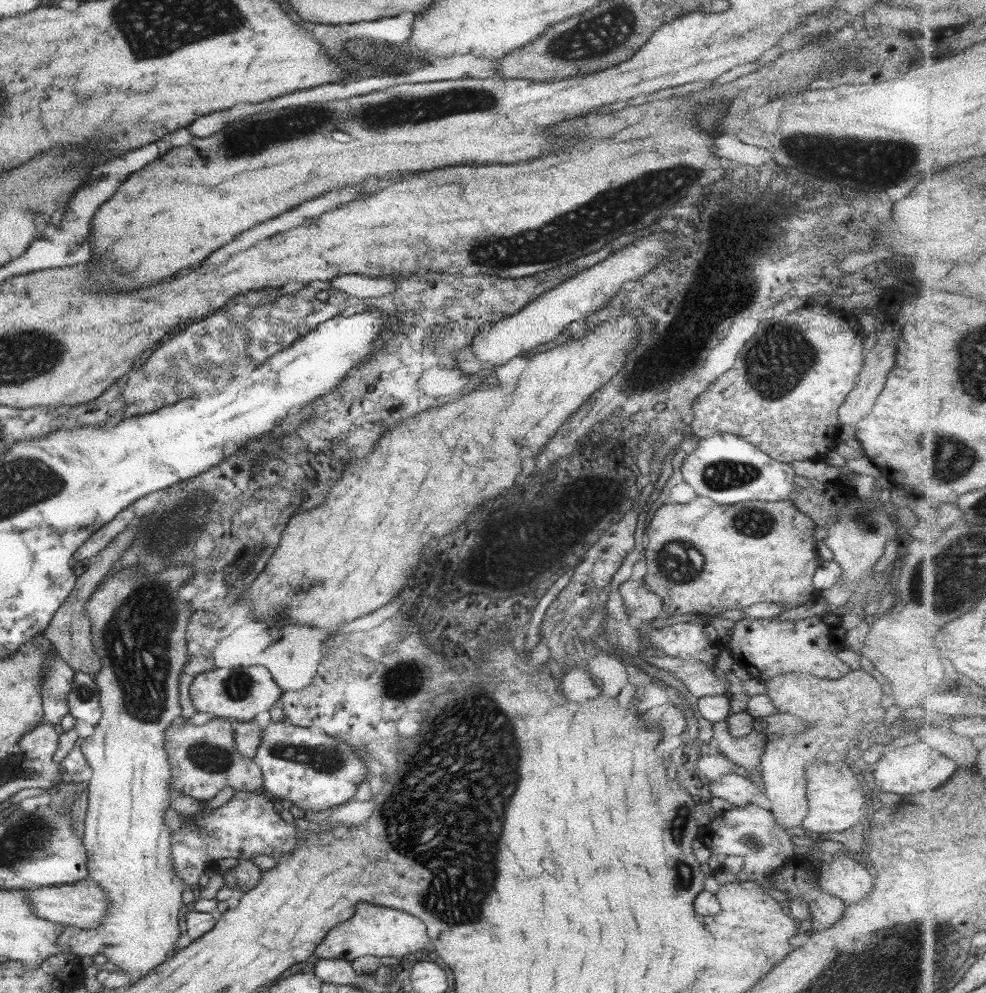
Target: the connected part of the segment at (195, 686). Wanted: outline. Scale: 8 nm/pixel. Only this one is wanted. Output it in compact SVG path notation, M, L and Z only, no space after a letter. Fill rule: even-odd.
M251 665L233 668L216 667L201 672L193 677L188 693L196 712L213 714L213 718L233 717L236 721L247 722L252 721L259 712L268 711L274 704L278 704L281 689L271 678L268 669L261 665Z

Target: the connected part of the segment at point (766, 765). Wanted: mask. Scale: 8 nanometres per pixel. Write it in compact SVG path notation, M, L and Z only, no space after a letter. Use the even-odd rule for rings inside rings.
M863 668L850 669L845 676L836 679L786 672L765 679L763 683L765 695L769 697L775 712L795 715L807 723L807 730L801 734L770 734L759 758L759 785L771 803L768 812L773 816L776 826L788 832L800 826L808 810L805 765L813 761L848 762L848 745L857 742L872 725L891 723L897 713L883 709L880 701L885 694L880 684Z

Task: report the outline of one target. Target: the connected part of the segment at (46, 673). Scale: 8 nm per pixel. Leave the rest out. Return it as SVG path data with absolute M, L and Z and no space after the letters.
M49 652L47 660L43 662L41 682L39 682L39 697L43 719L49 724L59 723L67 714L67 692L71 688L73 670L63 662L57 652Z

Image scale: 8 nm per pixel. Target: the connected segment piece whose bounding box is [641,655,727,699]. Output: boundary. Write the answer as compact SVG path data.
M645 656L645 667L653 665L659 670L669 671L671 675L678 678L687 687L687 690L695 698L704 696L727 695L725 690L725 676L721 679L715 677L713 668L699 661L686 661L679 657L655 657Z

